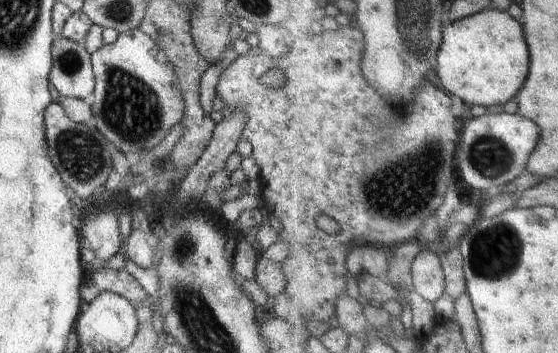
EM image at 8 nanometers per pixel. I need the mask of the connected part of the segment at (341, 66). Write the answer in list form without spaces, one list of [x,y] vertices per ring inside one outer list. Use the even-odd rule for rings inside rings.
[[[315,21],[303,30],[294,28],[289,49],[284,55],[277,58],[264,53],[238,56],[220,75],[216,86],[217,95],[225,105],[230,105],[245,116],[242,137],[252,145],[253,157],[260,167],[263,210],[279,223],[277,254],[288,282],[283,293],[271,300],[268,314],[303,320],[318,331],[337,324],[339,300],[349,297],[350,271],[346,259],[352,247],[360,243],[378,247],[382,229],[384,245],[398,245],[418,239],[429,219],[434,218],[444,205],[448,192],[457,189],[459,179],[456,153],[463,131],[458,129],[458,117],[452,111],[454,99],[449,91],[426,82],[413,97],[410,107],[404,107],[404,113],[398,113],[398,107],[392,107],[394,101],[388,101],[364,77],[364,53],[366,37],[362,29],[350,25],[330,31],[321,29]],[[268,69],[284,71],[286,85],[282,89],[272,91],[260,83],[260,75]],[[324,215],[338,217],[342,221],[342,231],[346,231],[348,237],[330,235],[330,225],[326,225]]]

